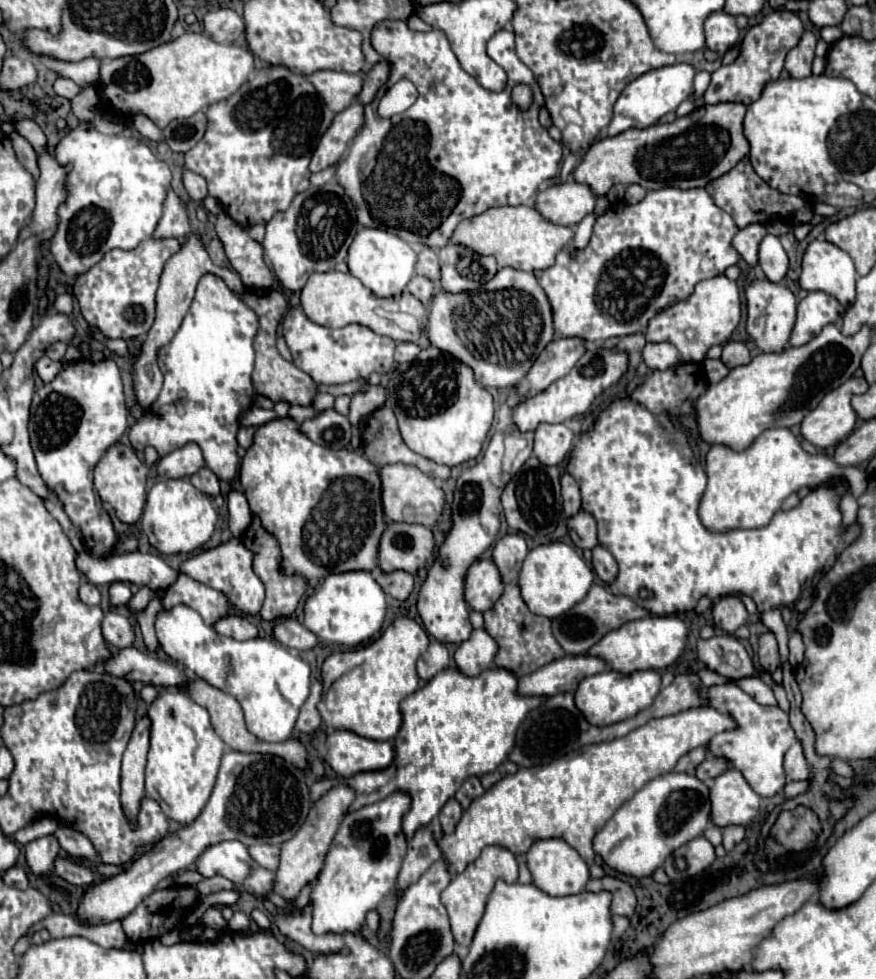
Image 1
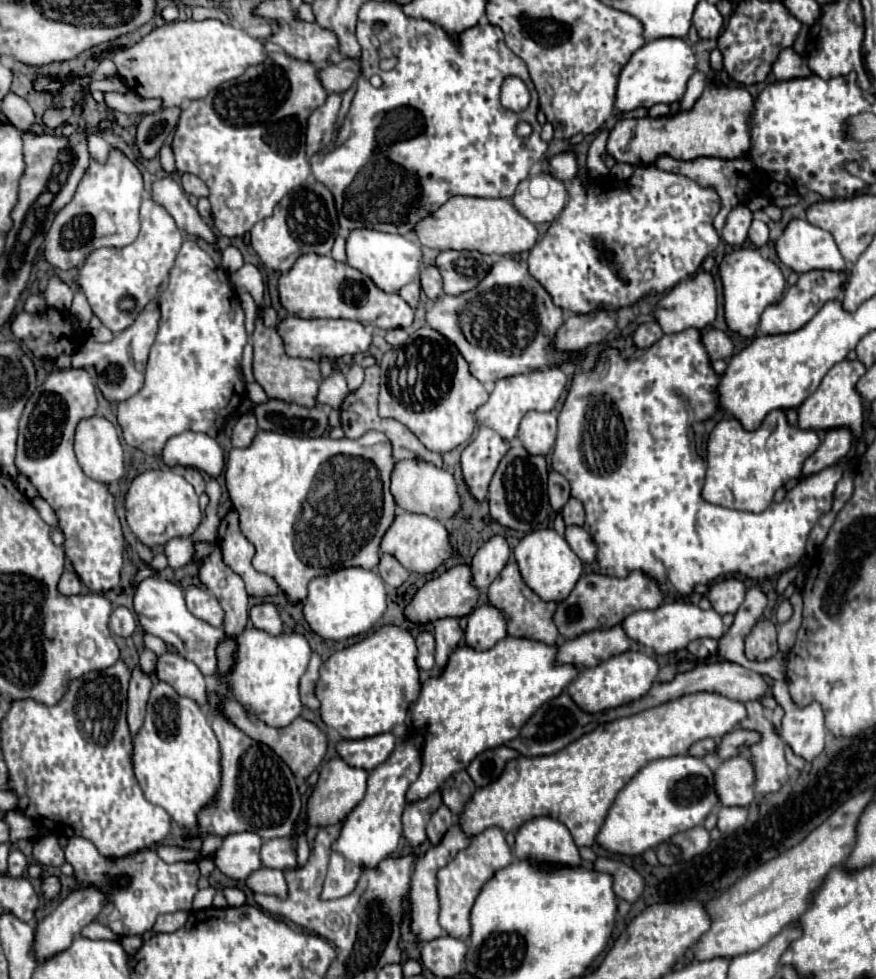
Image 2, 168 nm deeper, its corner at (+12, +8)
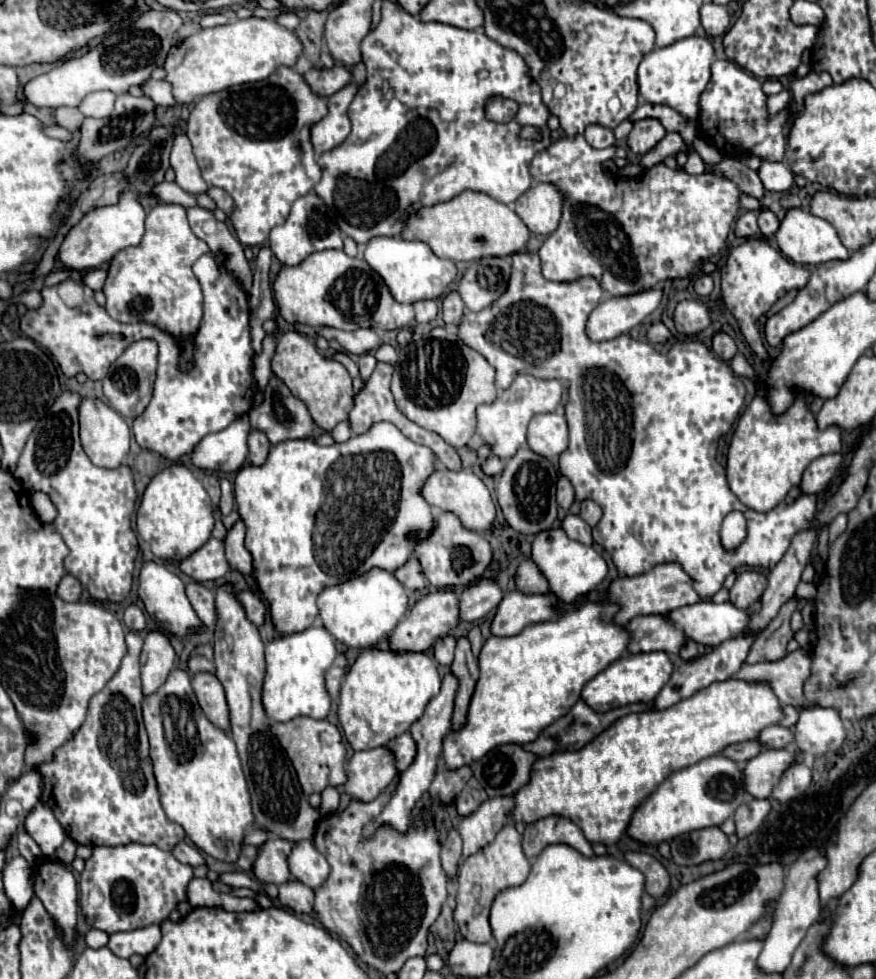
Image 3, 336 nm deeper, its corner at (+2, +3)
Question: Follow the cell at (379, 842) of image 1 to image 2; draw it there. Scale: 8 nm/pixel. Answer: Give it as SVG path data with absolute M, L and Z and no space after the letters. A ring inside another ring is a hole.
M407 734L403 740L397 742L389 760L369 774L363 800L345 816L339 838L331 846L329 874L321 890L323 900L349 896L355 890L363 870L379 866L379 862L383 862L397 850L401 838L401 814L405 808L405 794L409 784L417 780L421 770L421 742L423 740L419 734Z

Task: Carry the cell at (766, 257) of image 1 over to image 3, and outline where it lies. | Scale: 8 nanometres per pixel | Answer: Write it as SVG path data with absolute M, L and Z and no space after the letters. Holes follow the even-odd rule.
M763 209L763 211L759 213L759 229L761 229L761 233L763 233L765 237L773 235L773 233L779 229L779 219L777 219L777 215L775 215L773 211L769 211L769 209Z

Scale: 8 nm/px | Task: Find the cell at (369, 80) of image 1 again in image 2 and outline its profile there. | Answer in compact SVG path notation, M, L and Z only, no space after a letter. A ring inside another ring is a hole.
M345 58L339 64L329 64L327 68L323 68L319 78L321 78L321 84L325 86L327 92L343 94L345 90L349 90L357 82L359 74L361 74L359 62Z

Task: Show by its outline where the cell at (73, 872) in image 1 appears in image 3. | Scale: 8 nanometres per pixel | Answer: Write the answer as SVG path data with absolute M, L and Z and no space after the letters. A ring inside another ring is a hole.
M67 839L67 841L55 851L55 859L59 859L59 861L65 863L65 865L71 865L71 861L75 859L75 847L77 847L77 843L71 841L71 839Z

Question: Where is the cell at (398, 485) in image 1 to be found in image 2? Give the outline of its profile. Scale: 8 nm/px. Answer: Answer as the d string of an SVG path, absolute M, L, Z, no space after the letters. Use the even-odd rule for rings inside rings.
M399 460L395 464L395 470L391 472L391 494L399 508L415 514L427 514L429 518L441 522L451 518L459 510L457 486L453 476L447 470L435 468L433 464L421 460Z

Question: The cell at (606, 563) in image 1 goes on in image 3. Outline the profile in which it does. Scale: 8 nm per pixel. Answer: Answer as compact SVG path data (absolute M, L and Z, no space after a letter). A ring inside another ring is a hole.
M571 513L565 515L561 527L569 535L569 539L575 539L575 541L581 541L581 543L587 543L587 545L593 543L591 527L579 515L571 515Z

